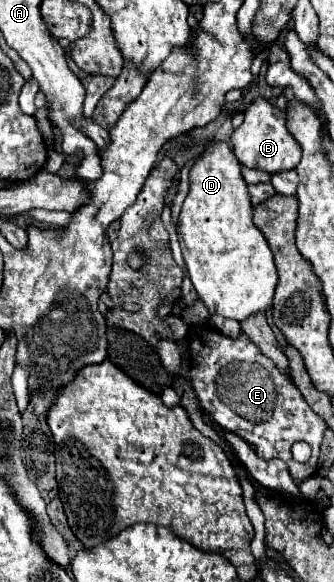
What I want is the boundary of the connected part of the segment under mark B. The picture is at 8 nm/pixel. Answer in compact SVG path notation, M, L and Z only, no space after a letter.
M258 97L250 103L250 107L244 113L242 125L238 129L234 129L230 141L232 141L236 159L244 167L262 169L268 173L294 169L302 157L302 147L298 145L298 141L292 137L292 133L286 127L286 113L282 113L276 105L272 105L264 97Z

